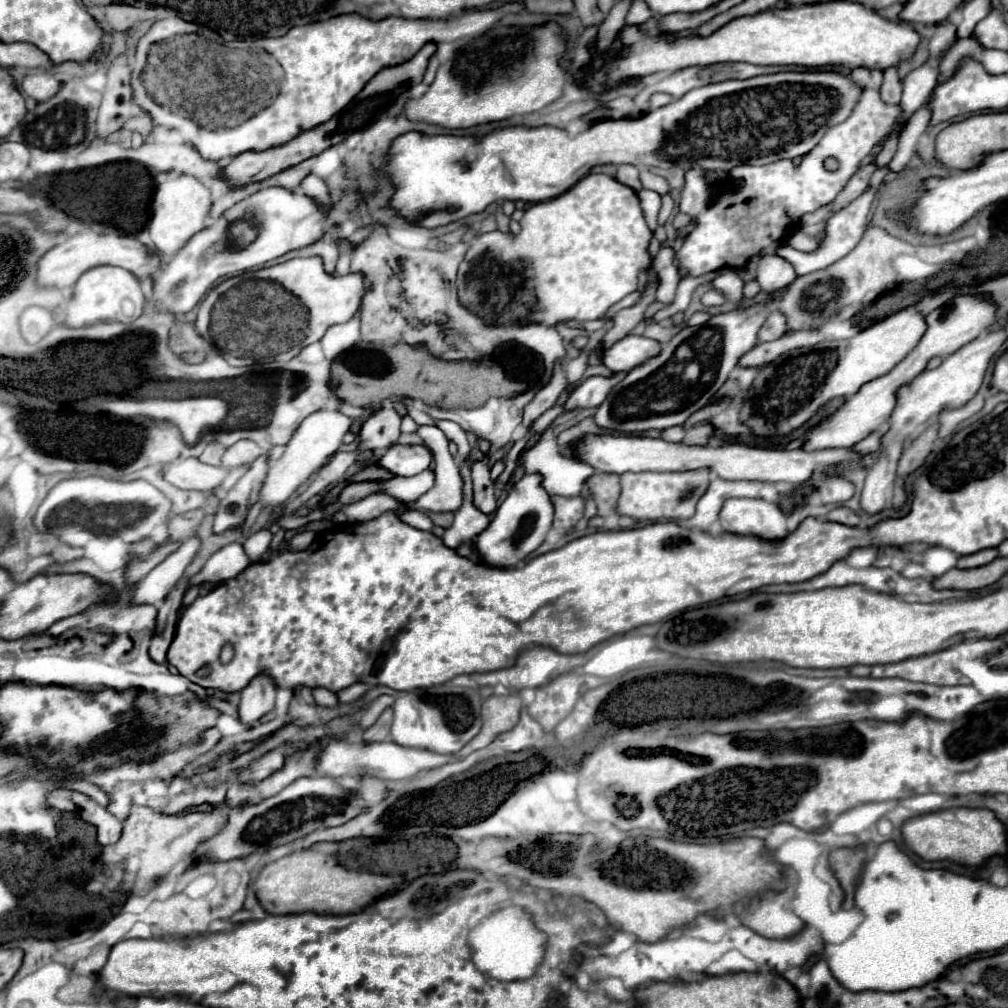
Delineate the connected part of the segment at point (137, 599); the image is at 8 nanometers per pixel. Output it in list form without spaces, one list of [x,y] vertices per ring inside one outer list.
[[[190,536],[188,540],[184,540],[178,550],[166,556],[154,570],[150,570],[140,580],[138,590],[134,592],[134,604],[160,604],[184,576],[188,564],[196,558],[198,548],[200,548],[198,536]]]

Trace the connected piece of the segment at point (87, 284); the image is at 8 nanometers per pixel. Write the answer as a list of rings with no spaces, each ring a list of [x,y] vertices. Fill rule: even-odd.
[[[94,266],[86,270],[74,290],[66,308],[66,324],[68,326],[90,326],[98,322],[132,322],[136,320],[146,306],[146,296],[142,288],[142,280],[138,280],[132,272],[120,266]]]

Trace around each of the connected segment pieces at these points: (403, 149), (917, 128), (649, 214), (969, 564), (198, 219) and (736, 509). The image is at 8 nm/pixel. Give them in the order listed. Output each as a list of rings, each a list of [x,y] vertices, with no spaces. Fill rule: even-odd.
[[[776,72],[752,76],[746,80],[714,82],[710,86],[690,90],[682,98],[640,118],[598,120],[588,130],[576,136],[568,136],[564,130],[552,126],[510,126],[496,130],[482,140],[470,136],[422,136],[418,132],[408,132],[392,142],[392,160],[384,174],[388,174],[392,184],[396,186],[392,206],[398,210],[398,214],[414,224],[436,228],[482,212],[488,204],[496,200],[544,202],[556,198],[558,194],[570,190],[570,186],[574,186],[590,172],[592,166],[598,164],[632,164],[636,168],[668,168],[672,164],[680,164],[730,172],[732,168],[742,164],[762,166],[784,158],[798,158],[808,154],[830,126],[844,122],[852,114],[854,106],[860,100],[860,94],[862,88],[854,84],[850,76],[844,76],[840,72]]]
[[[922,106],[920,110],[916,110],[916,112],[912,114],[910,122],[906,124],[906,128],[904,128],[902,134],[900,134],[898,152],[896,152],[896,156],[892,158],[892,162],[888,164],[888,170],[890,170],[890,172],[902,172],[902,170],[906,168],[906,164],[908,164],[910,158],[912,158],[914,144],[916,144],[916,140],[926,132],[928,122],[930,122],[930,112],[926,110],[926,106]]]
[[[640,190],[638,198],[640,198],[642,210],[644,210],[644,218],[648,222],[648,228],[652,231],[656,230],[656,226],[658,226],[656,216],[658,216],[658,210],[660,210],[660,196],[652,190]]]
[[[986,548],[986,550],[980,550],[980,552],[968,554],[968,556],[960,556],[956,566],[958,568],[978,568],[978,566],[984,566],[984,564],[992,562],[996,556],[998,556],[996,548]]]
[[[176,176],[172,180],[158,182],[154,188],[154,198],[150,204],[152,212],[152,244],[164,254],[170,256],[182,248],[198,230],[204,228],[204,220],[210,210],[210,190],[200,184],[194,176]]]
[[[730,498],[724,502],[720,526],[730,534],[754,534],[764,540],[784,538],[788,534],[786,516],[778,504],[752,498]]]

